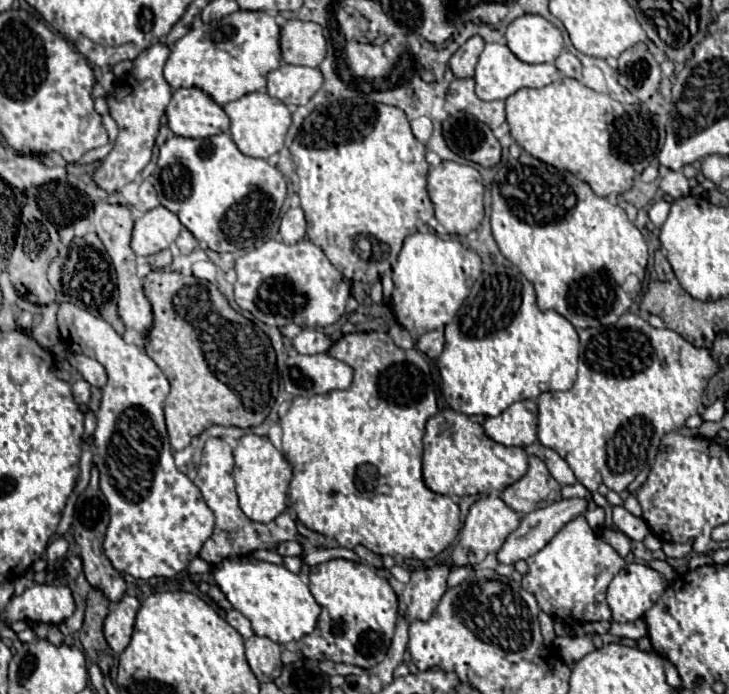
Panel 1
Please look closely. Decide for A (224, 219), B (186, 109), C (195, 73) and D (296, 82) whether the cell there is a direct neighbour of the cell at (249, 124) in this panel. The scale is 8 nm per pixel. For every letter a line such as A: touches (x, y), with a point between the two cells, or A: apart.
A: touches (242, 151)
B: touches (225, 112)
C: touches (237, 98)
D: touches (276, 98)

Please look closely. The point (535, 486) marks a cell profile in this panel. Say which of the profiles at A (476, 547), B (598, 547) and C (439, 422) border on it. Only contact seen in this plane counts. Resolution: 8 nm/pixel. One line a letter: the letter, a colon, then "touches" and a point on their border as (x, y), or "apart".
A: touches (508, 505)
B: apart
C: touches (519, 478)

